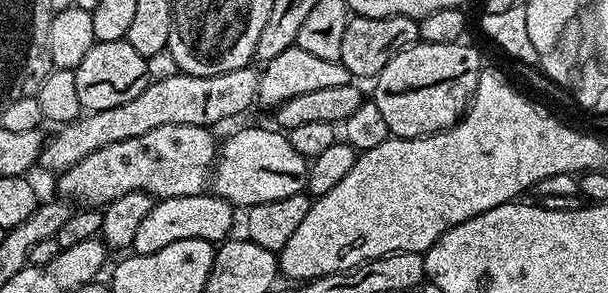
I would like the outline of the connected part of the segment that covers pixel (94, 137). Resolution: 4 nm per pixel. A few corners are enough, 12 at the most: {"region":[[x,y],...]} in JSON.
{"region":[[258,68],[151,81],[60,125],[41,165],[69,169],[165,124],[216,127],[259,96]]}

